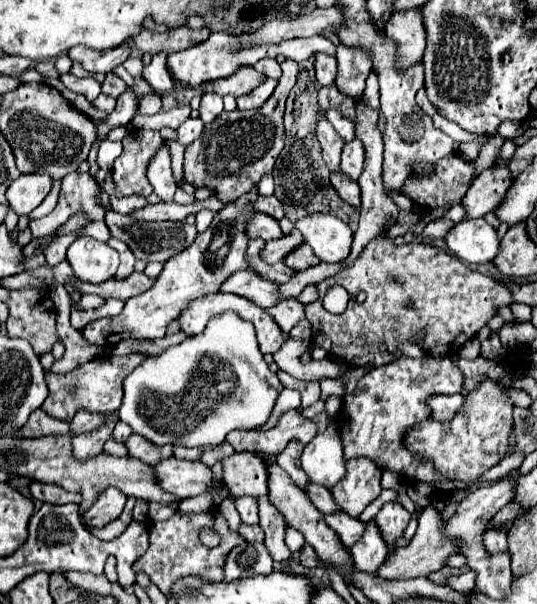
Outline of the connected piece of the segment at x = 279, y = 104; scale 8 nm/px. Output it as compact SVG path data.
M285 60L281 64L281 78L271 94L271 98L257 110L233 110L221 112L211 124L205 124L203 134L187 146L185 152L185 180L195 188L211 188L213 196L221 202L233 202L251 186L255 186L263 174L271 174L277 156L285 146L285 128L283 128L283 112L285 100L295 86L297 78L297 62Z

